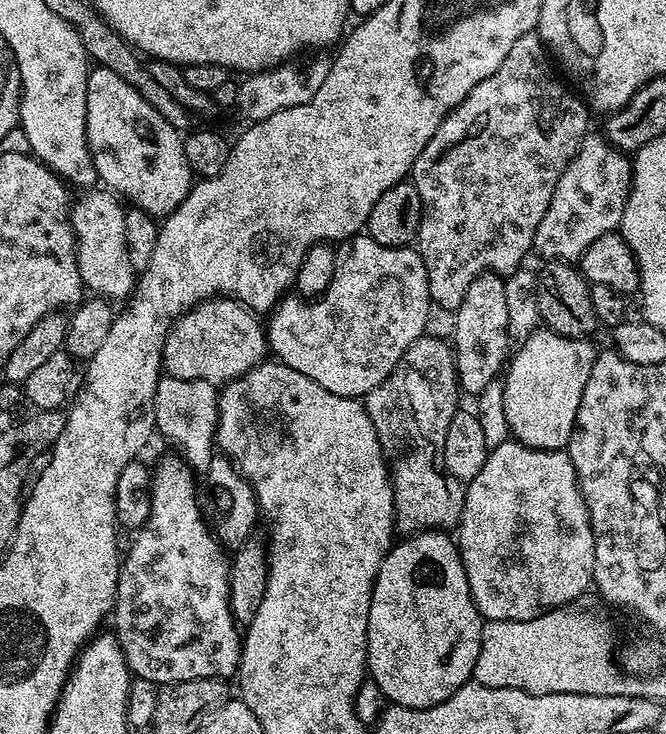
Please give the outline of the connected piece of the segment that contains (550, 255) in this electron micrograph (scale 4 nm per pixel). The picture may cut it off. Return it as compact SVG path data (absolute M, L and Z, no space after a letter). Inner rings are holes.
M603 135L585 136L570 166L566 166L562 178L558 178L550 206L542 222L538 222L535 255L544 256L545 261L575 261L590 242L619 229L631 189L631 159L605 140Z

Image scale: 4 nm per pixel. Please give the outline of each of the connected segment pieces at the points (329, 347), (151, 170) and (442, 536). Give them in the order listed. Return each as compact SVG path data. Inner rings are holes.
M357 234L336 248L334 278L323 296L315 302L302 302L299 295L288 294L272 309L272 321L266 324L268 346L274 356L276 352L279 363L298 370L298 374L306 374L306 378L314 378L330 394L363 398L394 371L409 346L425 335L428 311L433 308L428 298L426 266L415 247L382 246L367 234Z
M96 66L89 71L85 138L99 183L153 218L169 216L192 188L194 173L186 162L184 136L114 70Z
M429 530L427 532L417 532L408 534L403 537L401 542L393 543L388 549L386 558L382 562L382 566L376 575L376 581L372 587L372 601L370 602L370 614L368 615L368 666L367 671L370 673L371 679L378 682L378 686L384 692L385 697L392 704L401 704L404 708L429 708L430 706L438 706L442 702L446 702L446 698L450 698L459 690L462 685L469 683L473 679L472 671L476 665L478 658L478 650L480 649L480 630L482 627L482 617L480 611L476 609L474 598L470 594L470 582L466 578L466 570L462 566L462 558L460 557L460 549L457 541L452 540L447 531Z

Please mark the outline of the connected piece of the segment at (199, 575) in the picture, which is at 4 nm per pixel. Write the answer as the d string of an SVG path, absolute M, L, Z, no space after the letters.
M180 454L164 456L157 462L152 473L152 497L150 498L150 518L135 533L136 541L129 546L128 552L123 553L118 574L118 590L116 602L110 613L111 623L116 623L114 635L120 643L122 654L128 663L129 673L133 677L149 680L158 686L165 684L181 684L187 680L215 680L217 678L235 677L240 667L240 650L242 647L242 632L230 610L230 556L223 544L220 543L215 532L212 531L209 521L206 519L201 501L198 499L198 488L192 485L194 472Z

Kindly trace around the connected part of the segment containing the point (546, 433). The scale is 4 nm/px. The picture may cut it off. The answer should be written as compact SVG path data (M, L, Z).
M545 326L537 327L511 353L502 376L504 385L504 417L508 423L511 439L528 448L559 452L567 449L572 437L572 427L578 418L578 406L582 402L582 390L586 390L586 382L590 382L590 370L598 355L598 348L588 338L564 337L554 333Z

